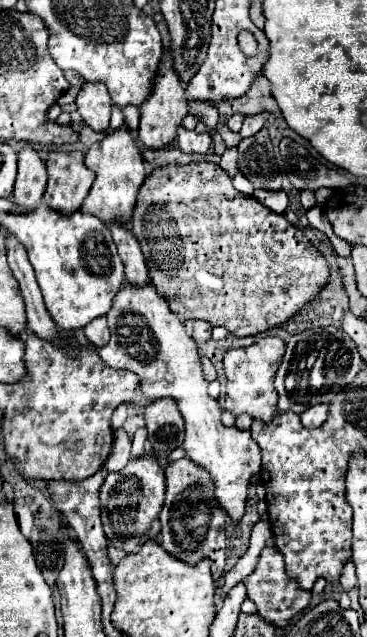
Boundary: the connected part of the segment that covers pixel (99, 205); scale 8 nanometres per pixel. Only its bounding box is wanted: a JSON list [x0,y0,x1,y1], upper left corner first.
[80,126,146,224]

